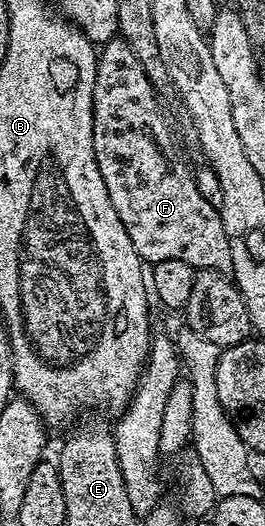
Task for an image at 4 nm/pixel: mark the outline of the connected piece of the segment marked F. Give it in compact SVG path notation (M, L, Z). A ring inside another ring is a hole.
M119 37L99 48L94 77L94 157L98 161L98 169L102 173L102 181L106 185L106 193L110 193L110 205L114 205L114 213L118 213L118 221L126 225L126 233L130 233L130 241L134 241L134 249L140 254L145 264L158 261L186 261L197 269L211 269L221 273L232 270L230 257L230 241L226 237L226 229L222 225L219 210L202 193L198 193L198 185L193 168L184 164L180 151L176 148L176 139L168 128L168 119L156 100L157 88L153 87L150 77L146 77L146 69L142 69L142 61L134 57L130 45Z

